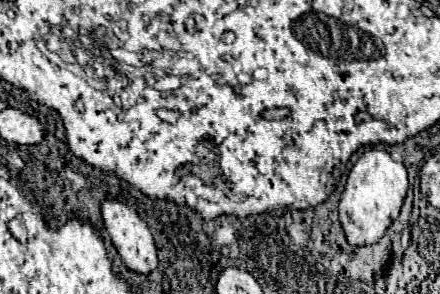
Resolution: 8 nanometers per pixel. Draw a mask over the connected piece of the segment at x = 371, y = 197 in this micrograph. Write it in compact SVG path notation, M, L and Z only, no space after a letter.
M384 148L366 150L352 166L338 204L340 222L348 242L354 246L378 242L384 236L386 228L398 218L406 190L408 190L406 166L402 162L392 160L392 156Z

